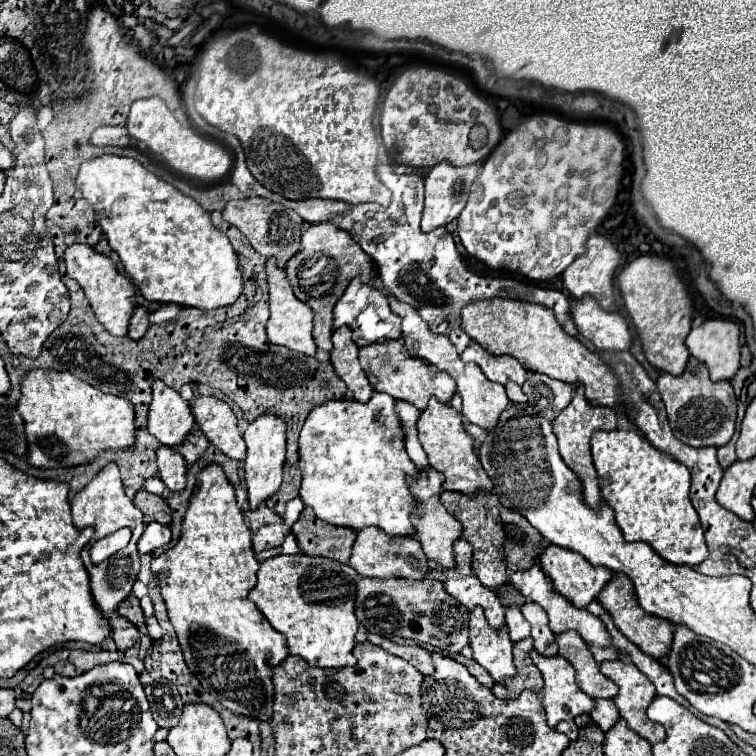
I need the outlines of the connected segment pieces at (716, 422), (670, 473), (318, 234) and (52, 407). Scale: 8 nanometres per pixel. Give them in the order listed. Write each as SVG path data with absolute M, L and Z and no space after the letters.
M689 358L687 368L681 376L663 372L657 380L657 390L665 402L667 418L677 440L695 448L719 448L731 440L737 420L737 396L729 382L711 382L707 366L703 366L703 362Z
M595 430L591 452L601 482L601 496L613 508L615 522L627 542L647 542L661 558L673 564L697 566L707 558L703 528L689 500L691 478L687 466L651 446L637 430Z
M311 224L301 236L301 250L285 266L287 278L293 286L295 296L307 304L313 314L313 338L319 350L331 352L331 334L333 334L333 306L341 298L347 284L359 276L363 282L375 278L375 262L361 250L361 246L341 228L333 224Z
M31 370L21 380L17 410L25 422L27 460L37 468L75 466L93 460L107 448L129 448L135 444L133 406L123 396L103 394L99 388L59 370Z

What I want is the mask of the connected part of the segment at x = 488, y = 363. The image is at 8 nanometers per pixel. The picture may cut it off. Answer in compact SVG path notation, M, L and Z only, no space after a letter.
M471 342L471 346L467 346L467 350L461 352L461 360L463 362L475 362L481 366L483 374L497 384L507 384L509 380L517 382L519 386L525 382L525 368L511 356L495 356L491 352L487 352L483 346L479 346L477 342Z

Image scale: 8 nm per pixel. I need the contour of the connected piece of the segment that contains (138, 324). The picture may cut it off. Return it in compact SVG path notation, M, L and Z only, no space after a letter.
M137 306L137 308L133 310L127 336L133 338L133 340L139 340L139 338L147 332L147 326L149 326L149 312L147 312L143 306Z

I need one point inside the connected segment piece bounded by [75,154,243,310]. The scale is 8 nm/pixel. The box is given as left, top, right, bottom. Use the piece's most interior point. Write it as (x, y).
(166, 241)

